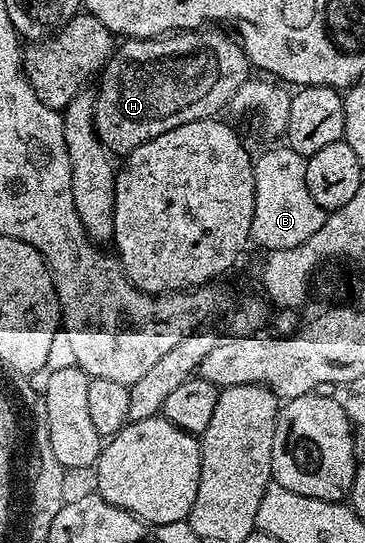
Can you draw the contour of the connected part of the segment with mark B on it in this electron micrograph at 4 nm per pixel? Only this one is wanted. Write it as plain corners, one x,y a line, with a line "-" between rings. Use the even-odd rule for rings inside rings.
286,144
275,146
255,163
255,210
251,238
266,251
296,247
309,240
327,219
328,211
321,208
305,184
307,161
304,155
293,152

